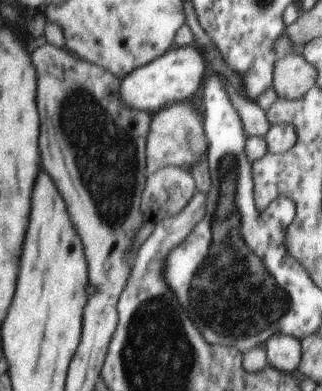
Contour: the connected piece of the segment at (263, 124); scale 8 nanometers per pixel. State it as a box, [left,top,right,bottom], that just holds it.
[218,73,271,137]

